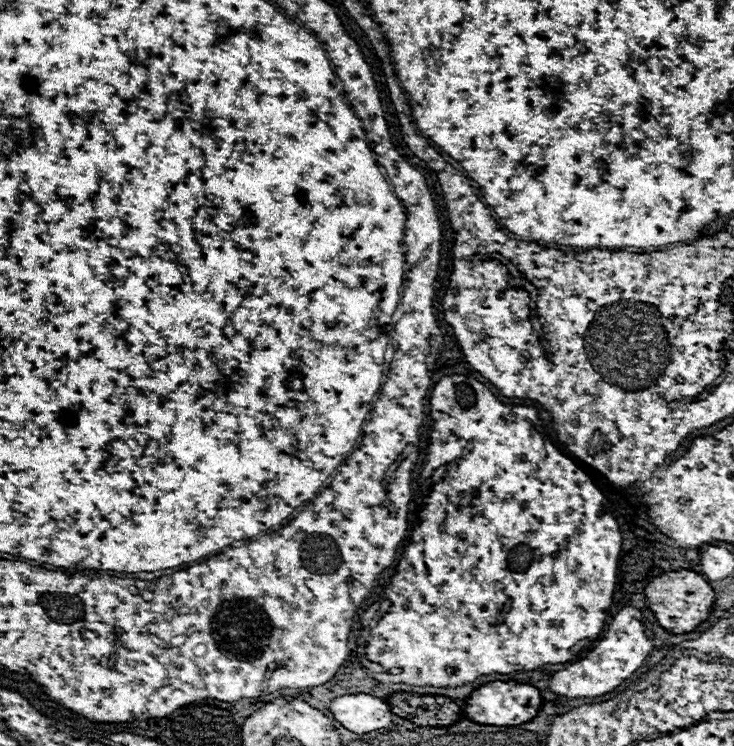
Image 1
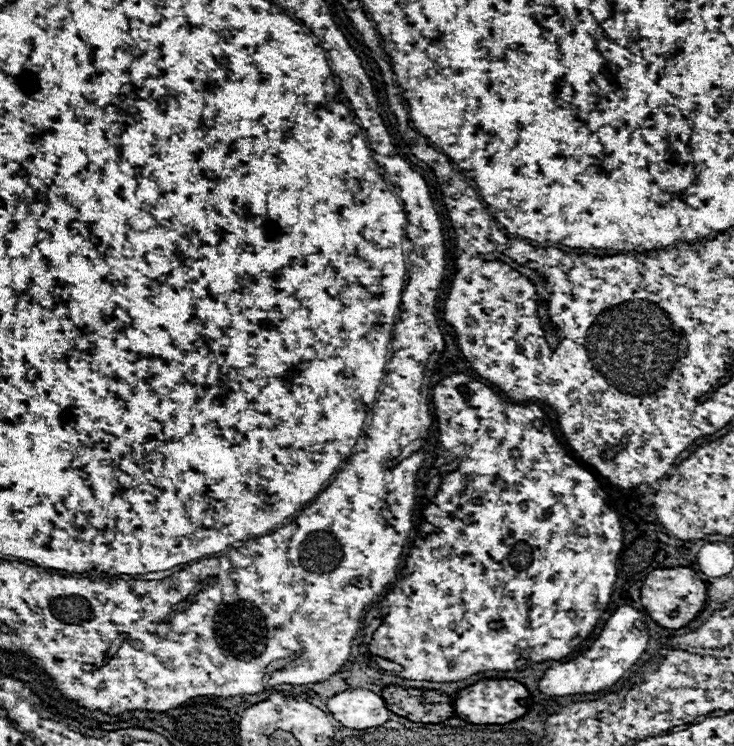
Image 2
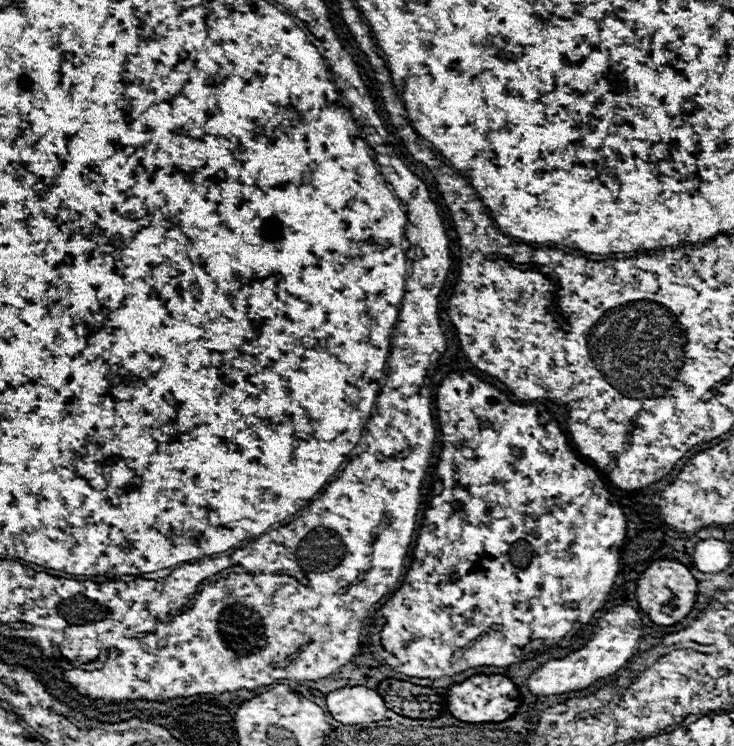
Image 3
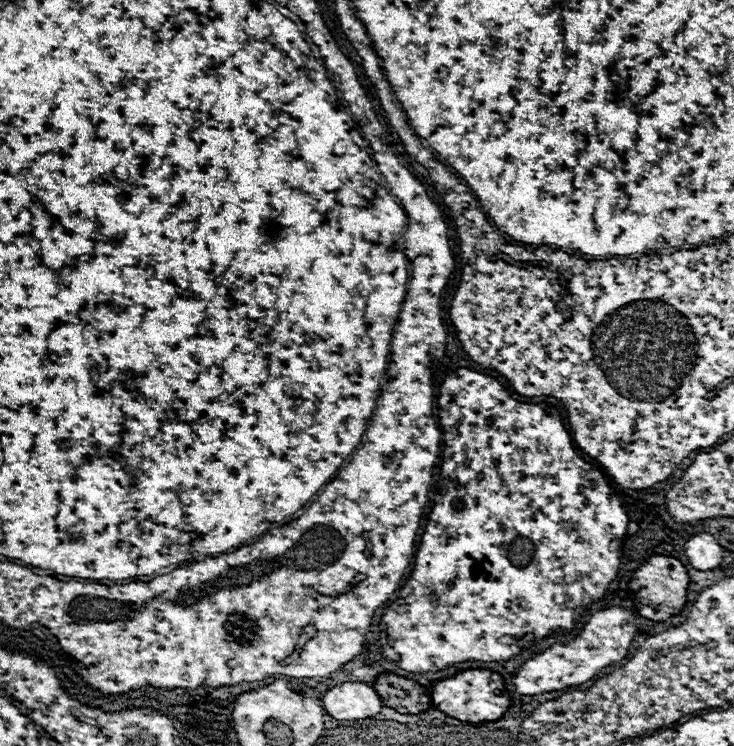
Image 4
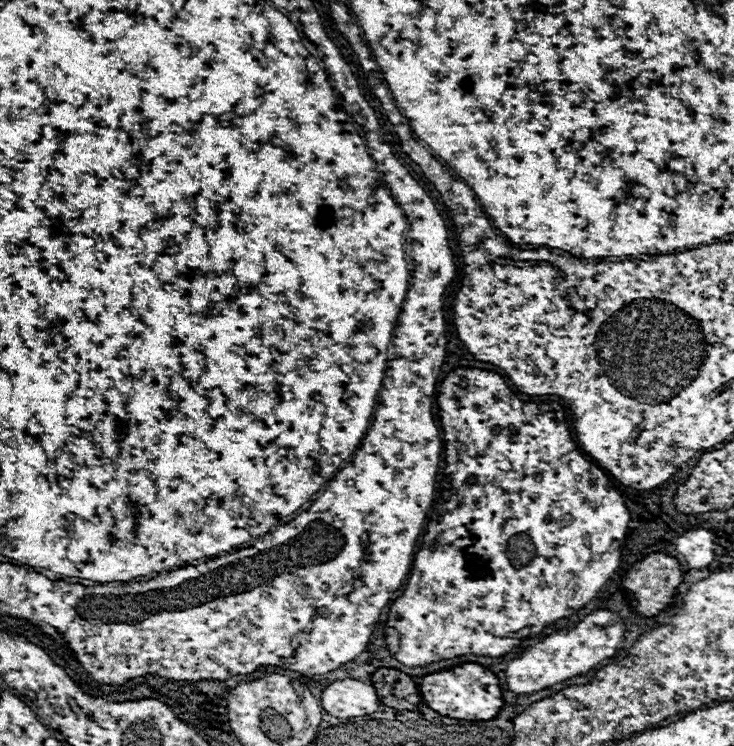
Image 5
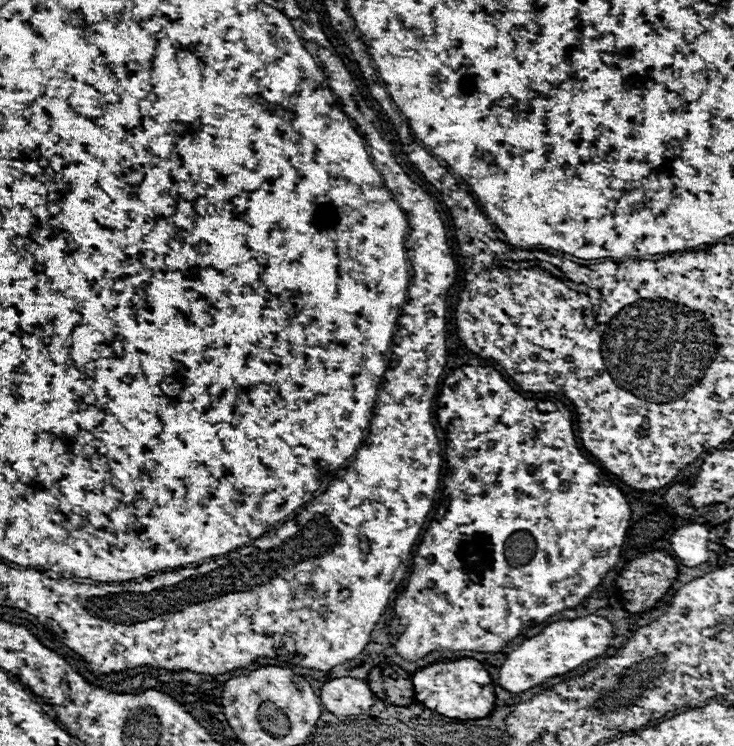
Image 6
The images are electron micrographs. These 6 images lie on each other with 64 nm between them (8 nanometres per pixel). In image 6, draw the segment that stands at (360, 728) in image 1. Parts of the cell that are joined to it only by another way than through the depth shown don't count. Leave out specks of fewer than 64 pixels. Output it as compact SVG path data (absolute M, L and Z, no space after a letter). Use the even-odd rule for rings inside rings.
M334 678L328 680L320 690L324 708L336 716L356 716L370 710L374 694L364 680L358 678Z

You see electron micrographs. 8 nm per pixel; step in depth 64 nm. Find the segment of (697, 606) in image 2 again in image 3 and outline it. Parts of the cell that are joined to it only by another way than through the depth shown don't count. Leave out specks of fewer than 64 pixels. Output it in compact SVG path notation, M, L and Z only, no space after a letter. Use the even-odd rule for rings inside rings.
M656 560L652 562L638 578L636 582L636 600L640 610L654 622L660 626L672 626L680 620L684 620L688 616L688 612L692 610L692 606L696 604L698 592L696 592L696 580L690 574L690 570L680 564L680 562L672 562L672 560Z

